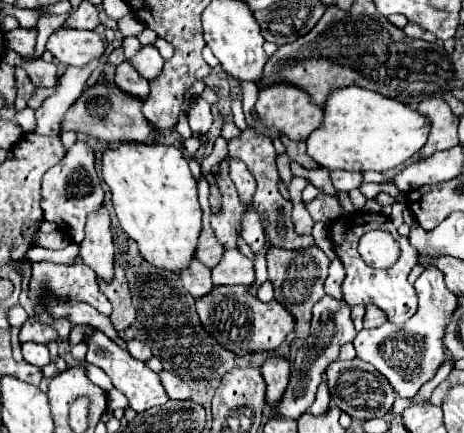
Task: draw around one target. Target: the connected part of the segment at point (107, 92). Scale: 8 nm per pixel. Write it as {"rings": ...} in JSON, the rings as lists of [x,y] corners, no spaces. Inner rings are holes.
{"rings":[[[97,83],[89,87],[75,105],[69,107],[63,121],[63,131],[79,131],[105,143],[153,143],[155,129],[143,117],[141,105],[143,103],[139,99],[121,93],[115,85]]]}

